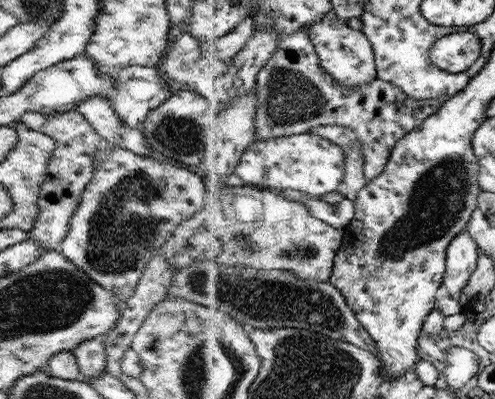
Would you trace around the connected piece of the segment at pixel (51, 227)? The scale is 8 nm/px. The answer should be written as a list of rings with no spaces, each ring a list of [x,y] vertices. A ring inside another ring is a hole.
[[[77,110],[55,112],[55,114],[25,112],[20,120],[29,128],[48,134],[55,142],[55,151],[47,166],[46,180],[38,198],[40,212],[33,227],[27,232],[29,240],[35,240],[45,251],[53,251],[58,249],[61,240],[67,236],[75,208],[94,176],[95,154],[104,143],[85,116]]]

